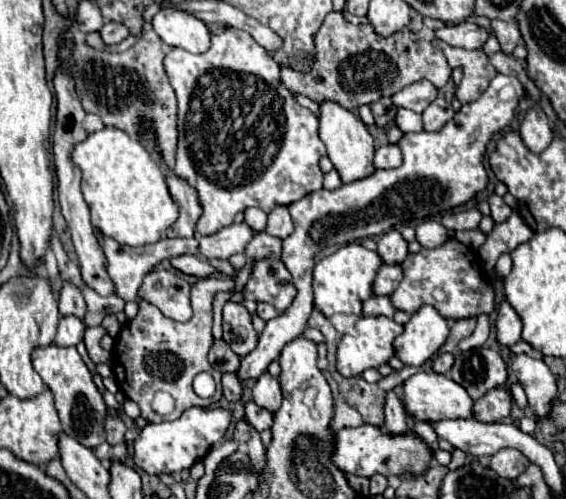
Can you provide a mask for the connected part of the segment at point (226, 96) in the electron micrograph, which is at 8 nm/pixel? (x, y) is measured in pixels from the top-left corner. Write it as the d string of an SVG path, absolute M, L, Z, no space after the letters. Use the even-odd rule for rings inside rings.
M225 28L221 34L211 34L211 48L203 54L191 54L183 48L171 48L165 54L163 60L165 72L169 76L169 82L177 94L177 102L179 102L179 146L177 146L177 164L175 164L175 174L185 178L199 194L199 202L203 206L203 214L197 222L197 232L199 234L215 234L217 230L221 230L223 226L229 226L235 218L237 212L243 212L251 206L261 208L263 212L271 212L275 206L287 206L291 202L301 200L303 196L307 196L309 192L321 190L323 186L323 172L319 168L319 158L325 156L325 144L321 142L319 134L317 134L317 116L299 106L295 96L291 92L287 92L287 88L281 84L279 80L279 64L267 54L267 50L263 46L259 46L255 42L255 38L243 30L237 28Z

